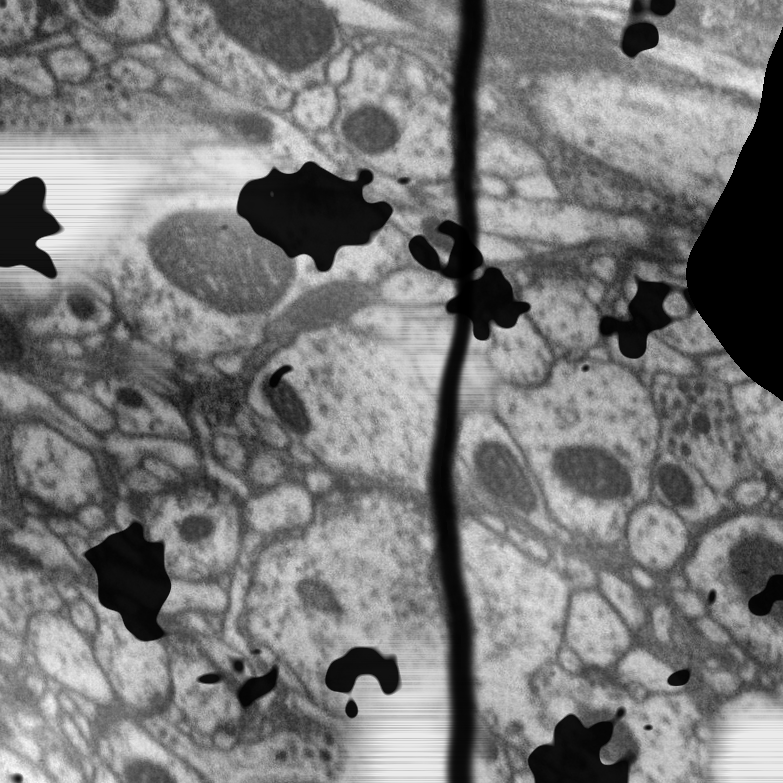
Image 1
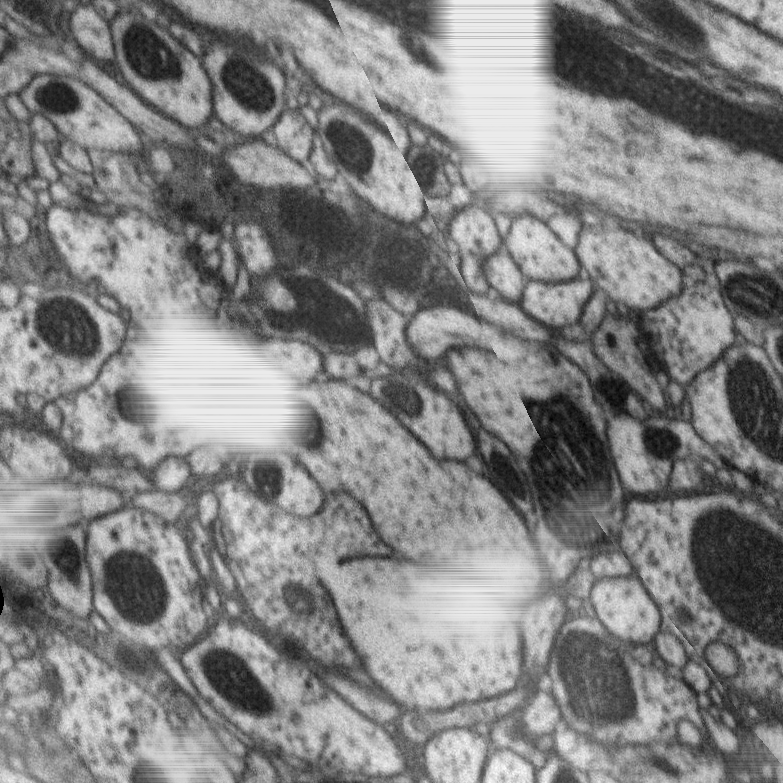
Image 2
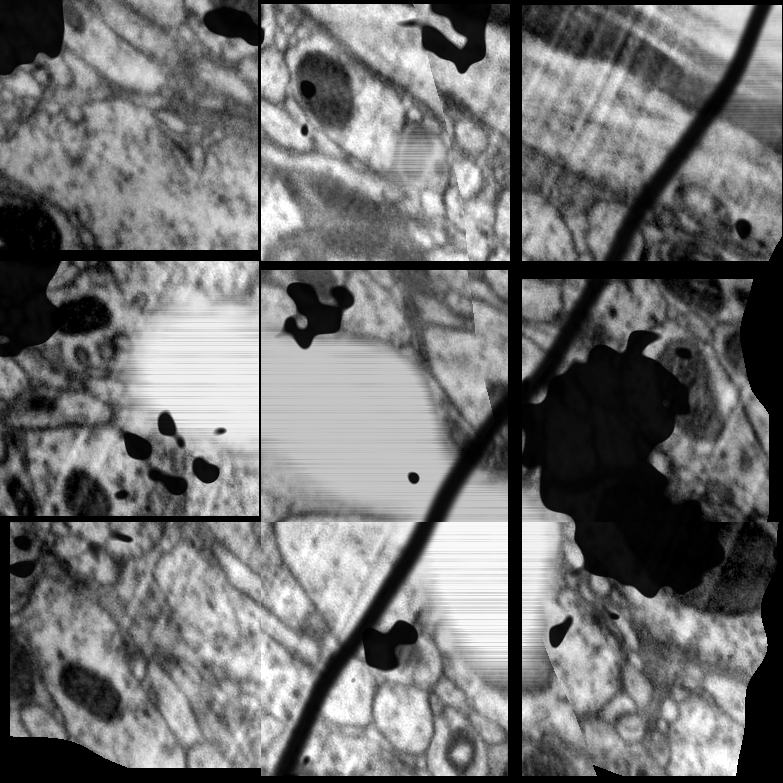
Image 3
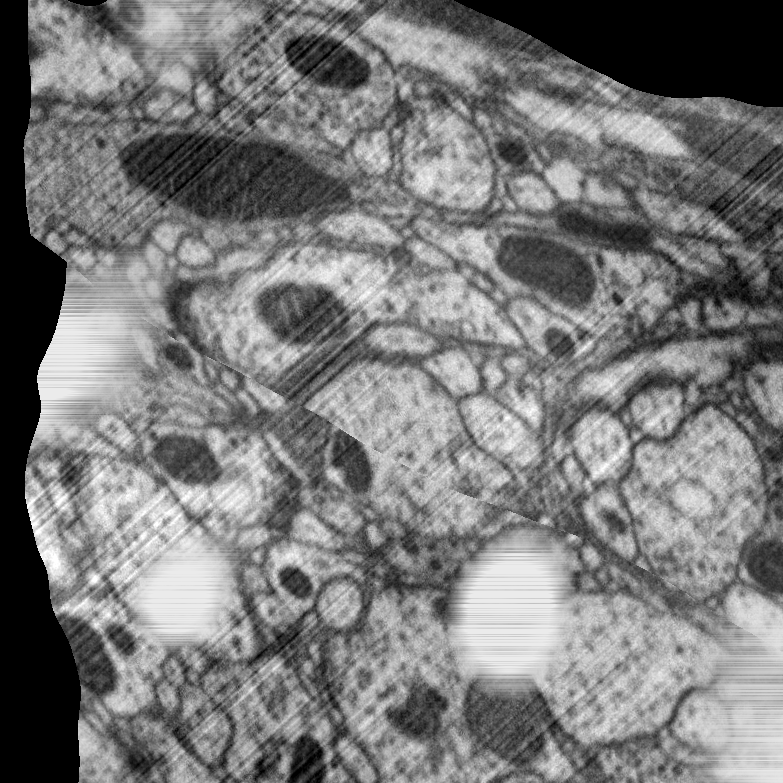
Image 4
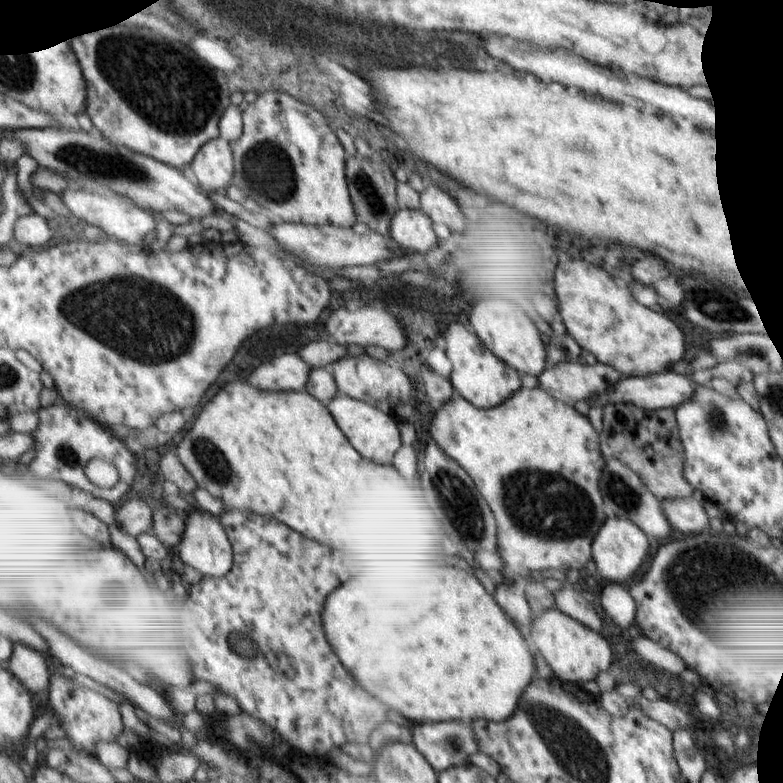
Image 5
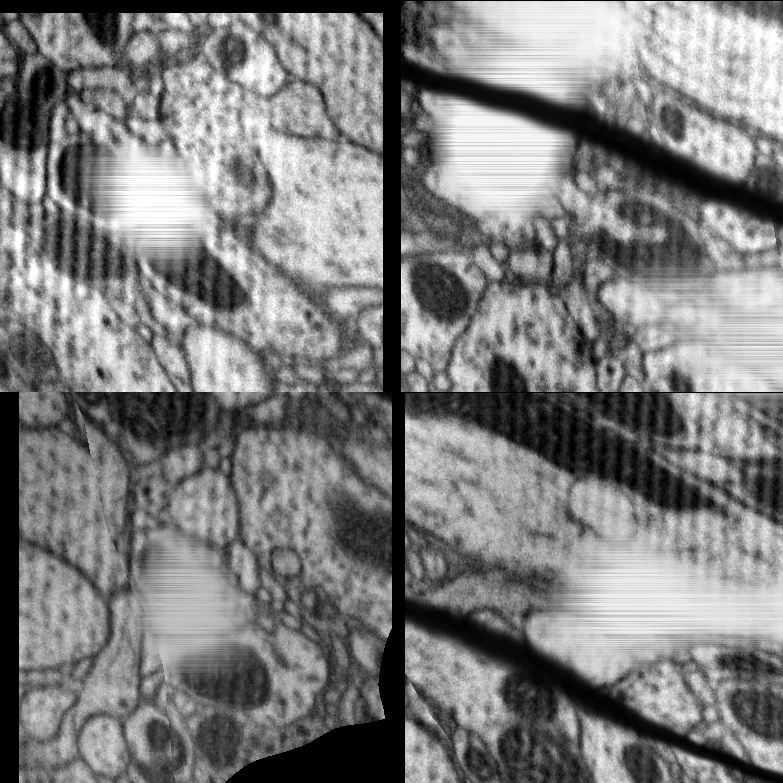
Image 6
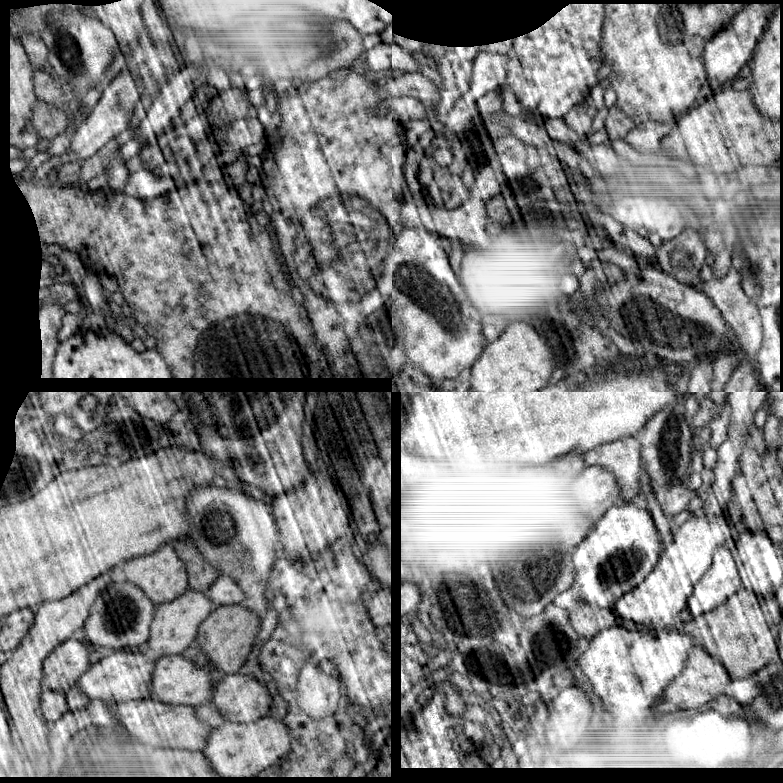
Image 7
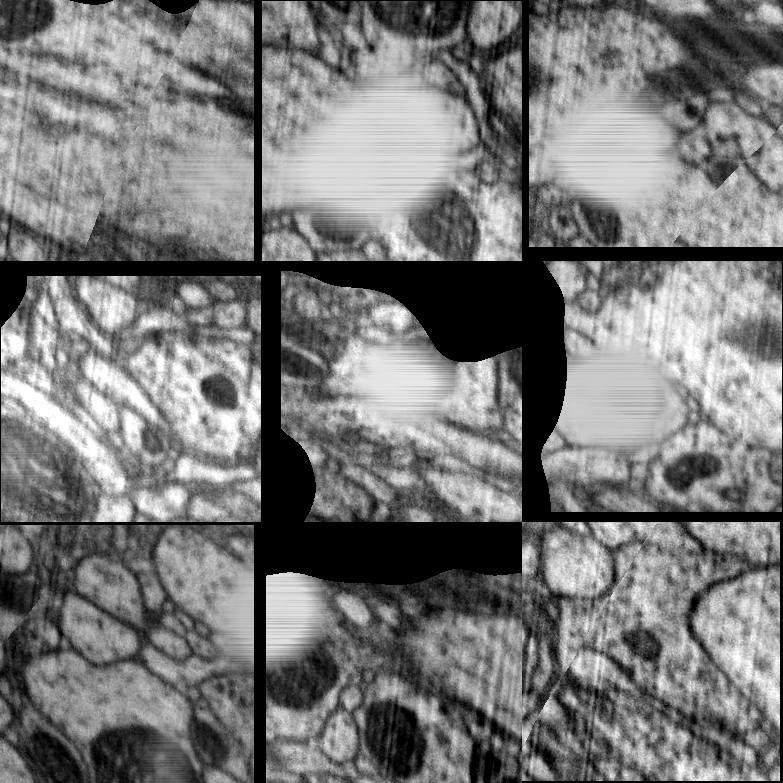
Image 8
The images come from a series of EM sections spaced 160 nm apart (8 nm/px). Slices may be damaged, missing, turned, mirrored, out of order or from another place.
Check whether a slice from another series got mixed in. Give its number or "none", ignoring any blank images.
7

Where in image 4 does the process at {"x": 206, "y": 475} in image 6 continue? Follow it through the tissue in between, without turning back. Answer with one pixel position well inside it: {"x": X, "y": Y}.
{"x": 702, "y": 723}

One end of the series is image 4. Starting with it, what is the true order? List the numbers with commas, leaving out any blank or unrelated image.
4, 1, 5, 8, 3, 2, 6

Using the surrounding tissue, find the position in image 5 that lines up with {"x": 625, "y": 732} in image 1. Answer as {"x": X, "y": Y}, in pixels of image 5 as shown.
{"x": 607, "y": 760}

